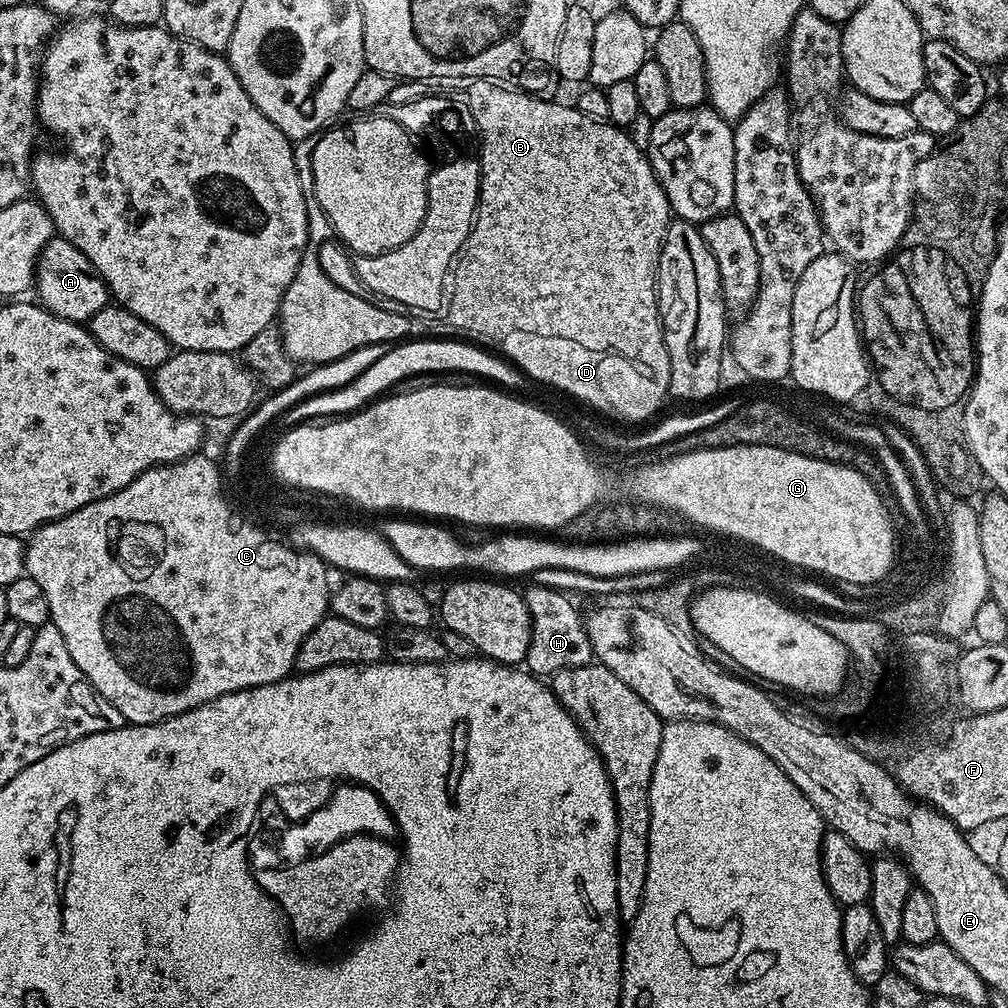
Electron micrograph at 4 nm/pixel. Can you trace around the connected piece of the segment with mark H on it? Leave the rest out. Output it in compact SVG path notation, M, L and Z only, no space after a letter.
M529 583L522 595L532 619L532 637L526 650L527 671L541 678L551 678L558 670L593 663L592 643L588 637L585 617L572 605L573 597L546 585Z

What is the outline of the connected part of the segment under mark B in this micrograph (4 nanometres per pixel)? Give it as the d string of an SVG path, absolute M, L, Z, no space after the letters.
M488 84L468 88L468 99L463 103L470 106L470 119L478 122L480 130L480 198L472 228L450 269L450 295L446 300L446 310L458 325L459 335L467 338L471 332L476 332L476 342L484 336L508 336L512 328L532 328L532 332L556 332L556 336L572 336L572 340L580 340L580 344L588 344L588 348L600 348L600 352L616 352L616 356L620 356L620 368L628 372L628 364L632 364L632 372L624 376L628 384L608 388L608 396L616 396L616 408L624 412L624 422L648 420L666 401L666 386L670 382L670 358L664 350L664 326L658 319L658 269L660 248L670 223L668 199L645 149L634 146L631 135L625 129L611 122L583 116L574 106L568 105L567 108L564 104L551 104L548 100L540 99L544 98L523 90L519 96L508 96L508 90L496 92L496 88L488 88Z

